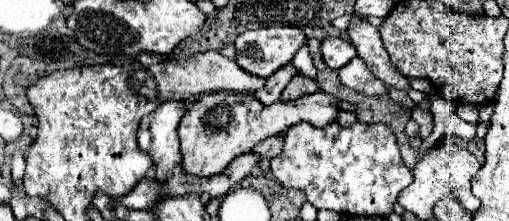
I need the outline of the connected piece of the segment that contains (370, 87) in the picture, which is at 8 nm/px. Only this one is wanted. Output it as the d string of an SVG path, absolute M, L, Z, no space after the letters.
M358 56L352 58L344 68L340 68L338 76L340 76L342 86L346 86L358 94L378 96L378 98L388 96L388 88L368 70L364 60Z

